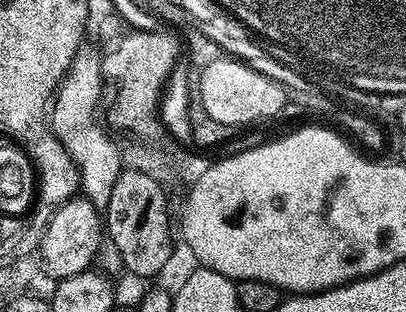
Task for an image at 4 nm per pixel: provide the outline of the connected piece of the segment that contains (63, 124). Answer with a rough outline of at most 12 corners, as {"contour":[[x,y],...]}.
{"contour":[[80,46],[59,83],[49,131],[82,198],[109,205],[121,164],[95,120],[100,52]]}

